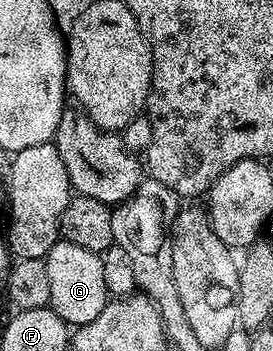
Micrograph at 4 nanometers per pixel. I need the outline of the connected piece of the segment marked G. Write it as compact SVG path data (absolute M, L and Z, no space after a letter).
M60 238L44 259L48 266L49 308L60 314L60 318L71 326L92 322L92 318L104 310L108 299L101 255Z

